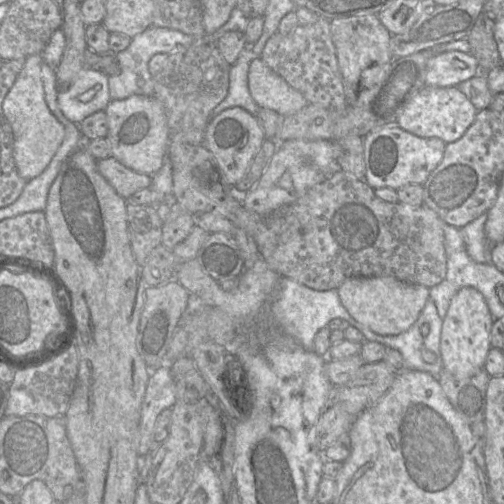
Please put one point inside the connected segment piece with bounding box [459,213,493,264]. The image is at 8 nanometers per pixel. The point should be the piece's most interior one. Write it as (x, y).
(479, 249)

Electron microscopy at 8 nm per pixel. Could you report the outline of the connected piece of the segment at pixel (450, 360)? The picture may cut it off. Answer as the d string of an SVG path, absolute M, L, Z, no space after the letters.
M473 287L461 288L451 299L442 323L440 351L443 368L457 379L465 379L484 369L491 348L494 318L483 295Z

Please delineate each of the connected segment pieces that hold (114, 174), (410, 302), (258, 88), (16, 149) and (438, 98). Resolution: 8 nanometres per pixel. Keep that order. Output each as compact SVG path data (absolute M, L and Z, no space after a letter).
M113 157L97 160L97 169L124 199L141 189L149 188L152 183L152 176L127 168Z
M391 276L348 279L337 290L342 305L356 321L384 336L398 335L408 330L430 299L429 288Z
M260 58L249 64L248 86L259 107L274 110L282 116L294 114L309 104L298 90Z
M40 55L26 58L13 86L6 94L3 103L3 114L13 132L13 157L18 174L25 181L40 175L48 166L61 145L65 129L50 112L46 101L41 77Z
M424 86L406 104L397 118L403 130L422 138L438 138L444 143L459 140L474 122L477 109L457 86Z

